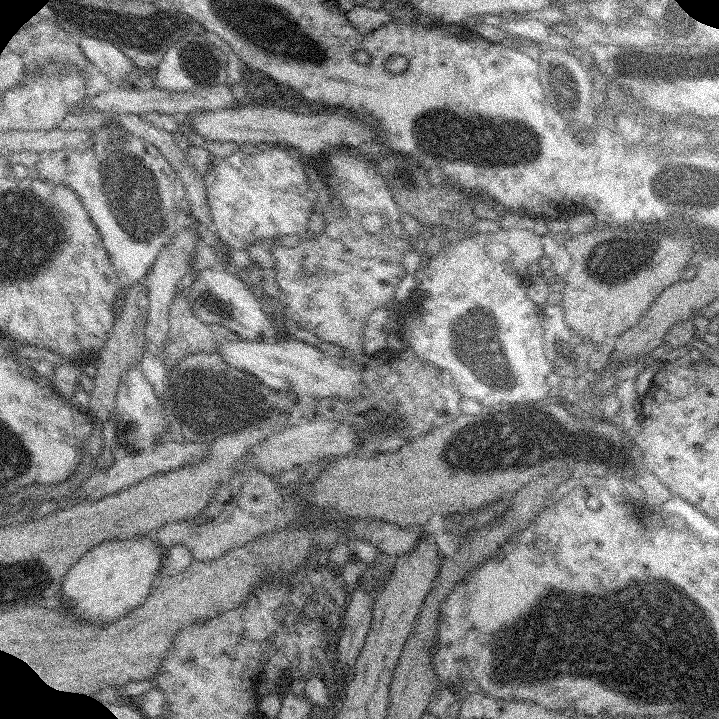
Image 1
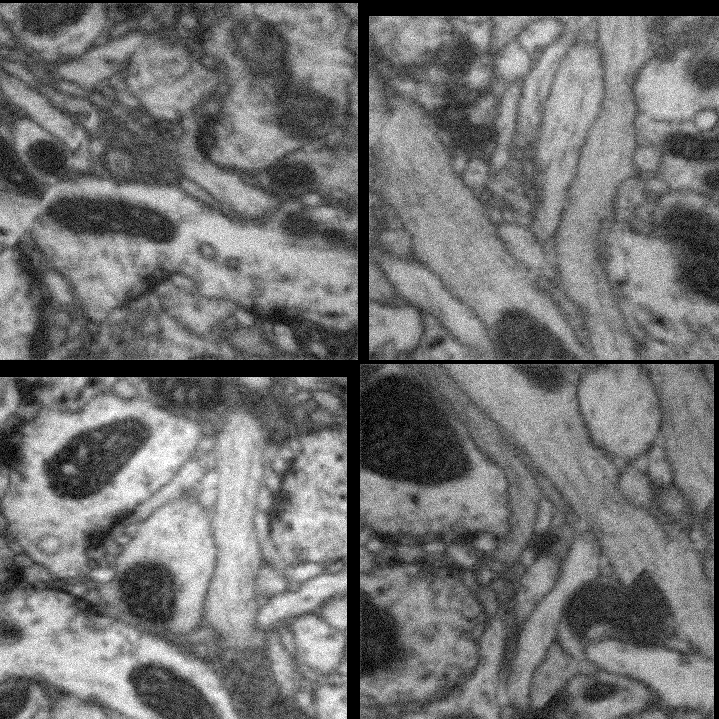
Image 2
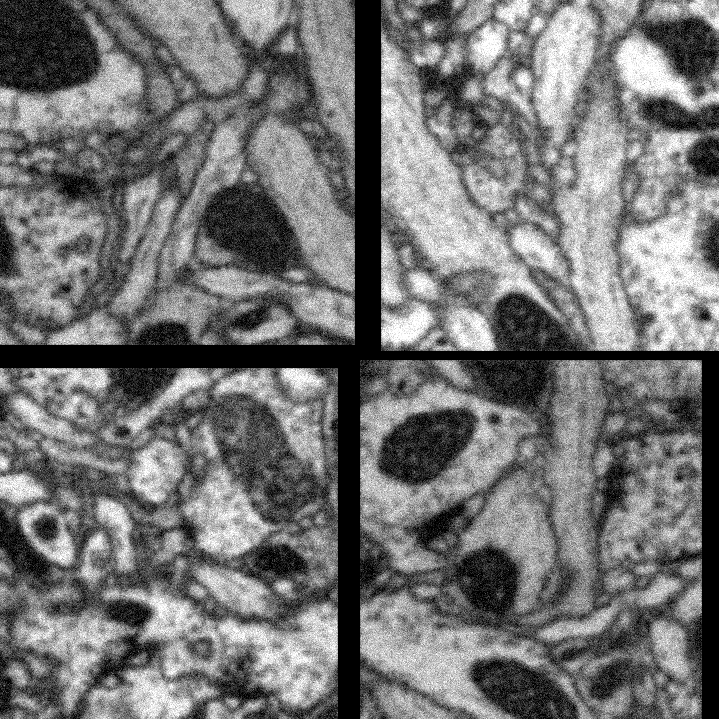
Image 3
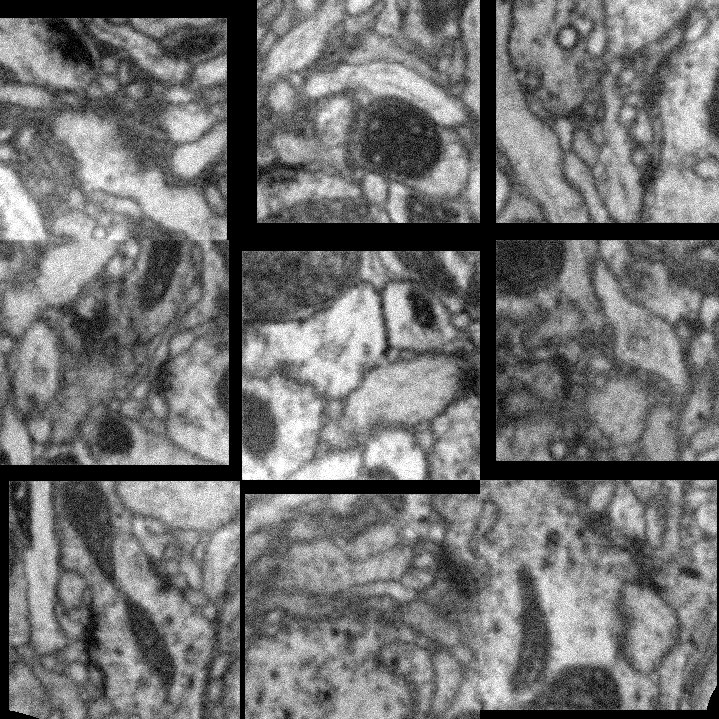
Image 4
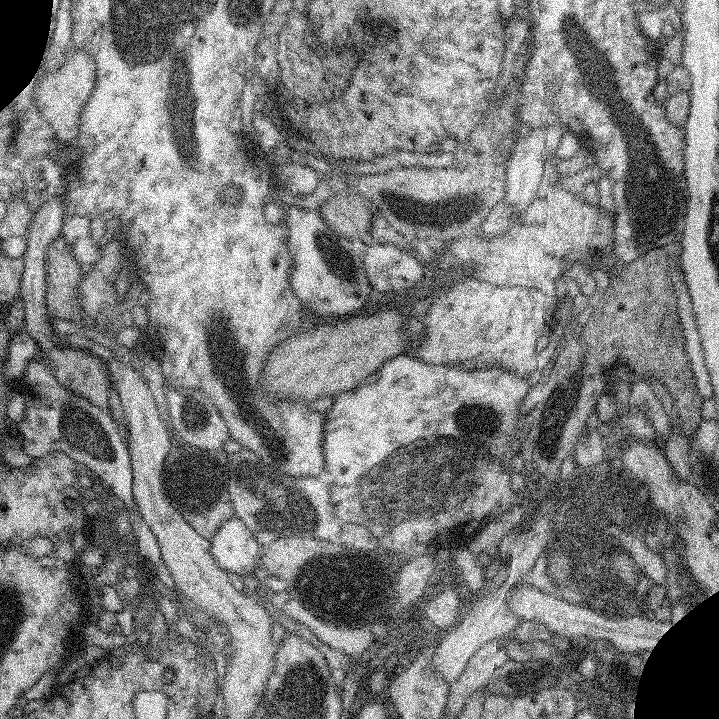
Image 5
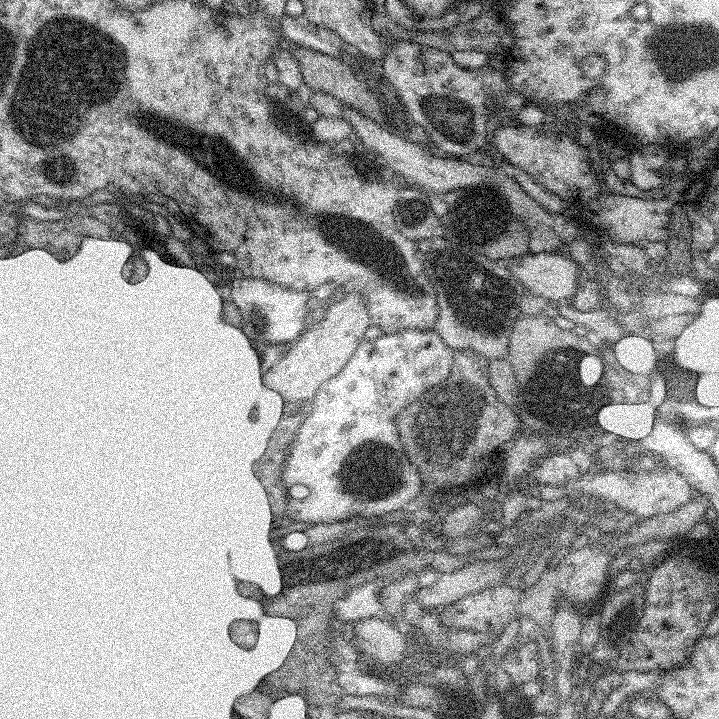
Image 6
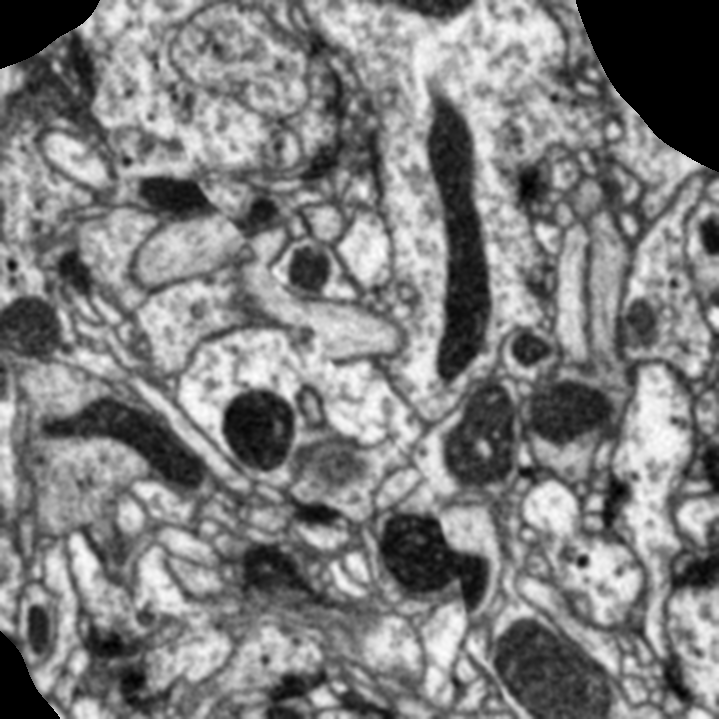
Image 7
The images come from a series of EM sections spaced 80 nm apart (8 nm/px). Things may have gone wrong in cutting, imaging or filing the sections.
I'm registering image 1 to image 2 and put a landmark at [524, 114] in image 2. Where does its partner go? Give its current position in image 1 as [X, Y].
[336, 662]

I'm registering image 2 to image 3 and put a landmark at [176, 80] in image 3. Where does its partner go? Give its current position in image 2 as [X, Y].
[541, 480]

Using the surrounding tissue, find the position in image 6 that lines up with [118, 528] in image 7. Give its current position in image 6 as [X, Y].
[369, 644]

